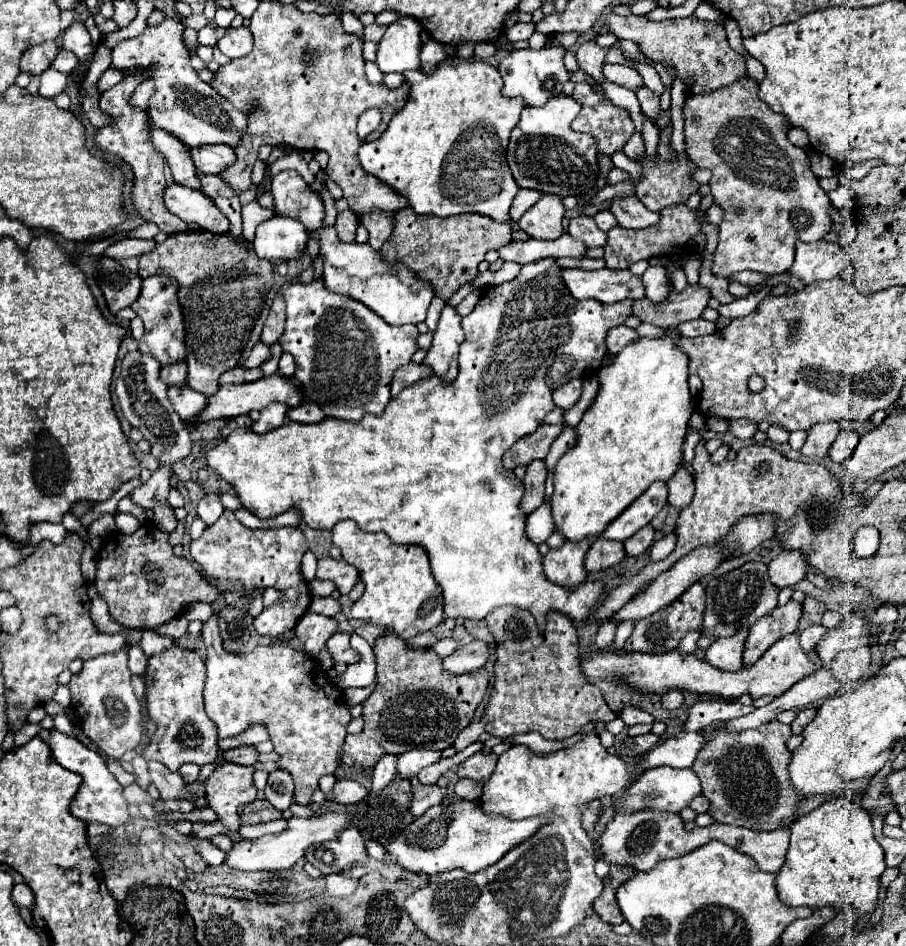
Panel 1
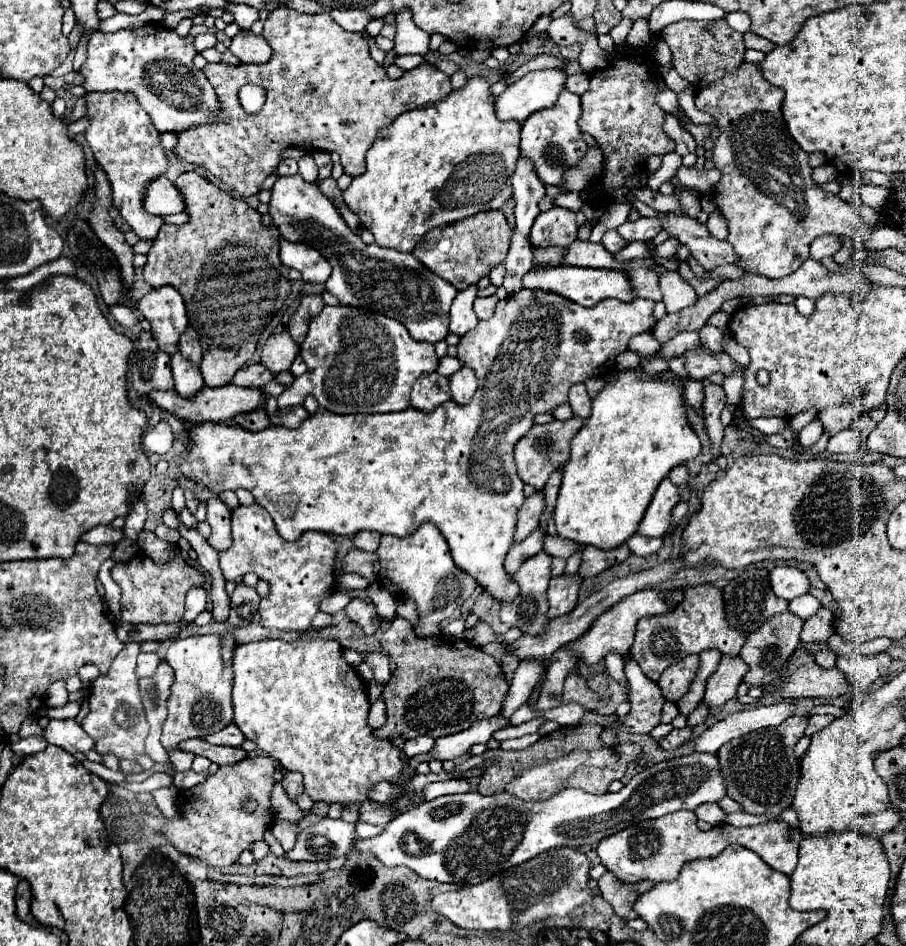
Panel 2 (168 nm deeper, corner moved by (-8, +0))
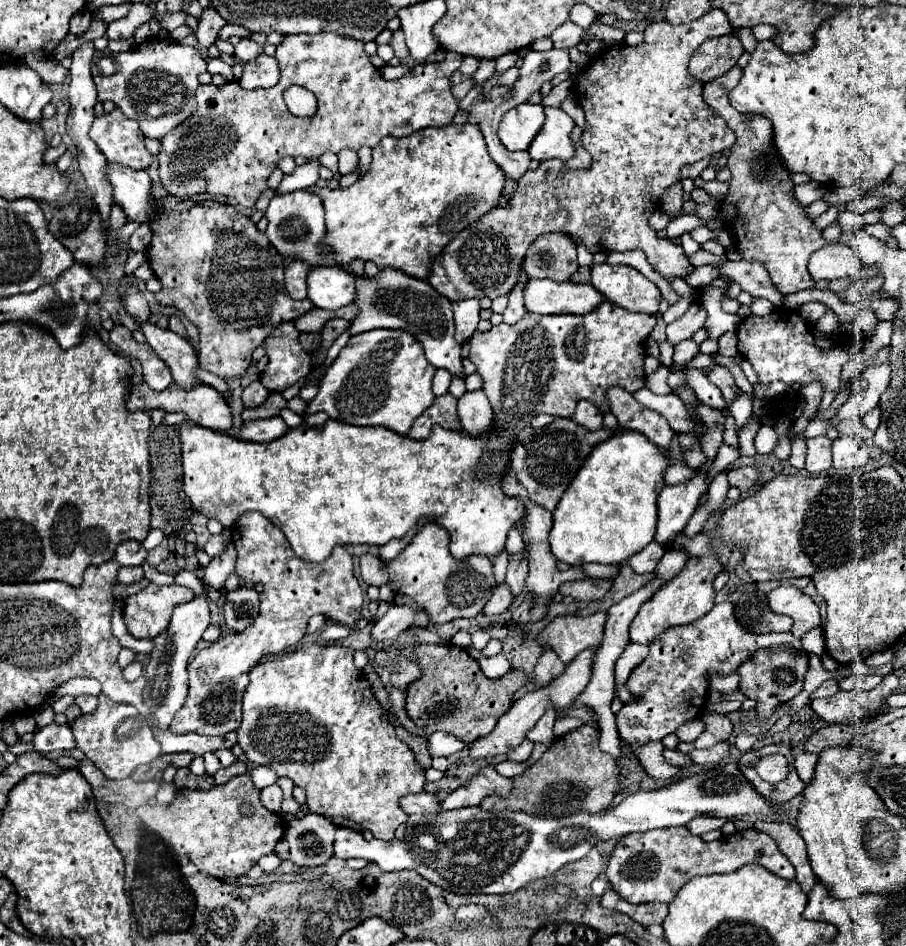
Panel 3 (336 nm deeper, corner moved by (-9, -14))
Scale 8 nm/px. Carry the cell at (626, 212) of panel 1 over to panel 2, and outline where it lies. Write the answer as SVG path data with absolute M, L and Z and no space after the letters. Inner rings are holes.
M659 213L657 219L661 223L661 229L667 231L669 237L679 239L683 245L689 247L691 255L705 271L713 271L715 267L725 263L735 263L737 257L731 243L711 237L707 227L701 225L697 219L677 213Z

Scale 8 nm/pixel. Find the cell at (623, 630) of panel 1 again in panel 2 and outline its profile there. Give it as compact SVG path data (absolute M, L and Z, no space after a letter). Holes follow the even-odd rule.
M629 653L623 655L623 665L631 691L631 711L621 719L621 723L631 733L649 733L657 723L661 723L661 709L665 699L659 685L643 675L637 661Z

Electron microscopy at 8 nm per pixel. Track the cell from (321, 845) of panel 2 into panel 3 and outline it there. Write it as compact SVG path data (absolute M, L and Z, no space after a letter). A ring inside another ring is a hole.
M316 813L294 817L284 833L290 845L290 859L300 867L324 865L332 857L336 825Z

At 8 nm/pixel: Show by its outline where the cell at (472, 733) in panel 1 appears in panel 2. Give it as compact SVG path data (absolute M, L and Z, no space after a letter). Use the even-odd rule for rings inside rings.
M521 661L519 667L515 669L515 675L511 679L511 687L507 697L503 699L501 713L503 717L511 717L529 697L531 689L535 687L537 681L541 681L541 671L543 671L541 661Z

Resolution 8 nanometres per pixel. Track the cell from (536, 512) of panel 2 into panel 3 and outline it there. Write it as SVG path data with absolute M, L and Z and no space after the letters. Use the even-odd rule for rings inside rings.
M526 553L512 555L512 561L510 561L504 583L510 587L510 593L514 595L514 599L522 593L526 577L528 577L528 555Z

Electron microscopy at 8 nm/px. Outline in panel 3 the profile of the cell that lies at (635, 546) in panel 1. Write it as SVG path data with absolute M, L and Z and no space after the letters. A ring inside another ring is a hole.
M652 541L650 545L646 545L640 553L632 555L628 559L628 565L636 571L636 573L652 573L654 567L658 565L658 561L662 559L666 547L660 547L656 541Z

